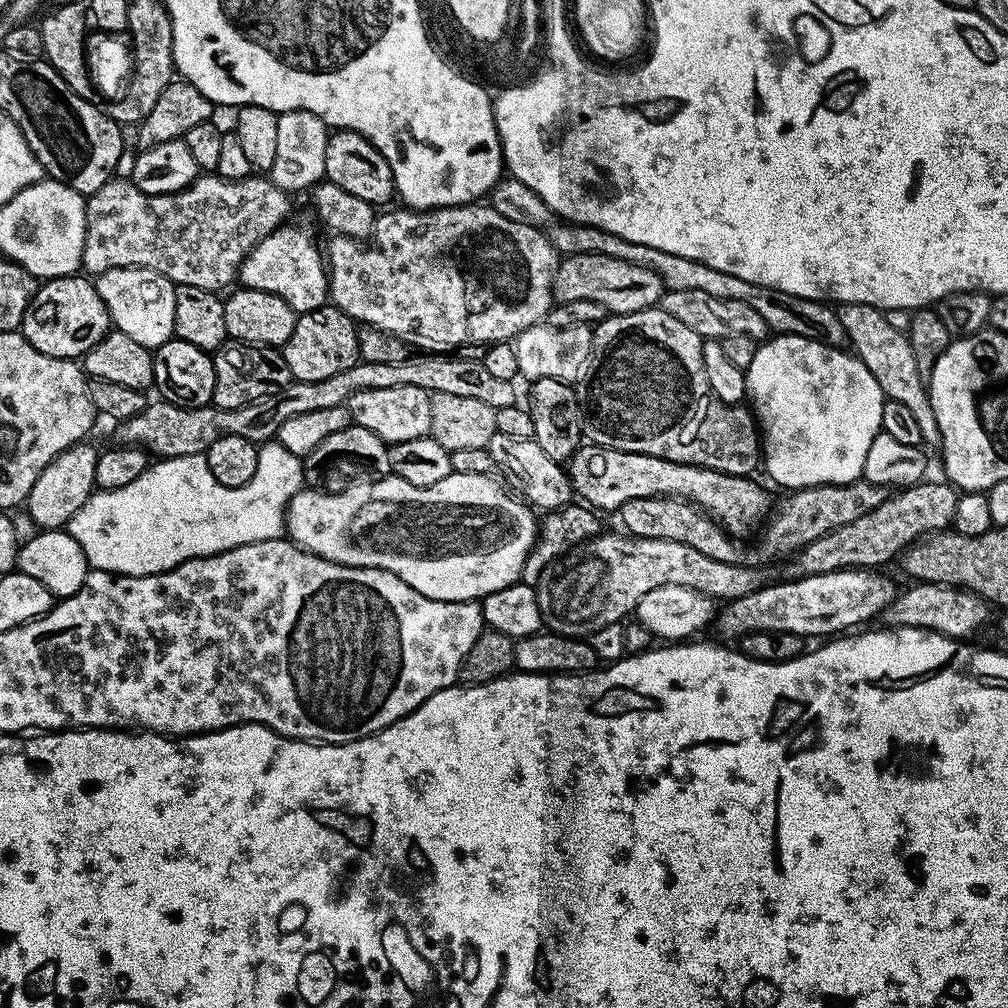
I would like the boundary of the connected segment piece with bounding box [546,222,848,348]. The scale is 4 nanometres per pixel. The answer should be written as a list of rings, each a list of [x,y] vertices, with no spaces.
[[[560,222],[549,227],[546,235],[561,257],[593,252],[606,254],[610,258],[622,258],[626,262],[632,262],[634,266],[653,268],[658,278],[662,278],[667,290],[702,290],[706,294],[714,294],[714,298],[738,298],[738,302],[746,302],[746,306],[753,308],[757,314],[762,314],[766,326],[773,333],[820,340],[831,348],[844,348],[848,344],[848,335],[842,326],[837,309],[819,300],[798,298],[782,290],[751,284],[746,282],[746,278],[734,278],[734,274],[722,274],[722,270],[714,270],[714,266],[682,258],[679,254],[666,254],[666,250],[654,250],[654,246],[626,242],[618,238],[618,234],[610,234],[606,230],[592,228],[588,224]]]

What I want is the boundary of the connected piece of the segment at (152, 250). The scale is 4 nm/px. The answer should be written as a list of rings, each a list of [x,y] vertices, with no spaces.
[[[200,174],[182,192],[146,194],[138,190],[131,179],[113,178],[86,200],[86,246],[82,254],[82,268],[93,277],[115,267],[144,267],[156,271],[173,284],[202,286],[202,290],[216,292],[227,289],[231,280],[240,275],[242,262],[250,250],[274,228],[285,223],[288,216],[289,193],[283,192],[271,179],[260,174],[244,180],[224,180],[215,174]]]

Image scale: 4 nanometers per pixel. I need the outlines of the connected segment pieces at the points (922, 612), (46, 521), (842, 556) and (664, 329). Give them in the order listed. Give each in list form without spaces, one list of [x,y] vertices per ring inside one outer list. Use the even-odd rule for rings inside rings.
[[[916,582],[897,595],[894,602],[890,602],[890,606],[886,606],[886,610],[882,613],[882,620],[887,627],[890,628],[921,628],[922,630],[930,630],[937,632],[943,636],[949,636],[951,640],[961,642],[967,641],[967,636],[972,636],[984,623],[988,620],[988,611],[990,605],[983,596],[979,596],[977,592],[973,592],[967,588],[957,588],[951,584],[925,584]]]
[[[81,442],[58,454],[38,474],[34,486],[28,492],[26,501],[26,514],[32,519],[33,525],[40,530],[60,530],[68,525],[70,518],[86,506],[96,488],[94,470],[98,448],[89,442]]]
[[[921,482],[901,487],[894,496],[889,495],[882,506],[874,506],[870,514],[854,518],[847,526],[838,526],[822,538],[814,538],[806,547],[791,557],[793,573],[801,576],[836,572],[839,568],[879,569],[897,559],[905,548],[934,532],[945,531],[955,521],[958,492],[947,482],[928,484]]]
[[[660,307],[638,310],[634,314],[605,315],[599,324],[592,328],[592,345],[590,346],[590,358],[586,358],[584,371],[578,377],[576,397],[580,399],[580,410],[582,416],[582,432],[591,443],[601,444],[614,450],[633,452],[634,454],[650,454],[654,458],[666,458],[670,462],[679,464],[693,464],[699,468],[709,468],[715,472],[725,472],[731,476],[753,475],[755,468],[759,469],[762,464],[762,437],[758,431],[758,424],[755,419],[731,420],[728,416],[712,416],[712,404],[714,397],[710,390],[710,382],[706,382],[706,366],[702,366],[702,346],[704,340],[690,326],[678,322],[670,314],[666,314]]]

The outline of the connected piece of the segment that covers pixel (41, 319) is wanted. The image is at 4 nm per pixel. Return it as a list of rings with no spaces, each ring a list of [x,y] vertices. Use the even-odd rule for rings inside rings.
[[[84,274],[43,281],[28,304],[22,325],[24,339],[34,346],[34,350],[63,360],[83,358],[109,330],[107,306],[99,297],[95,283]]]

